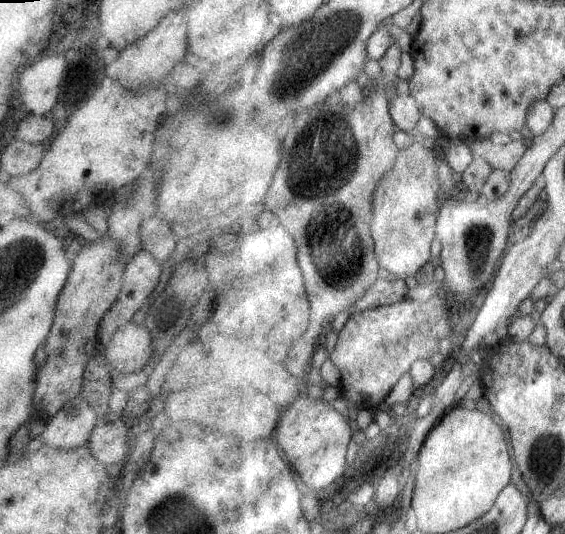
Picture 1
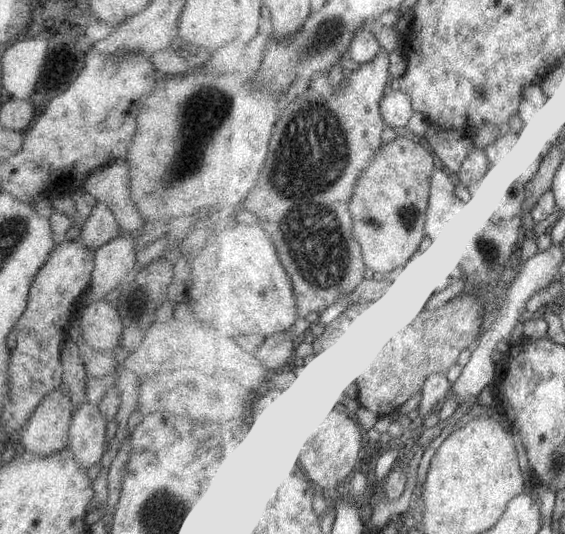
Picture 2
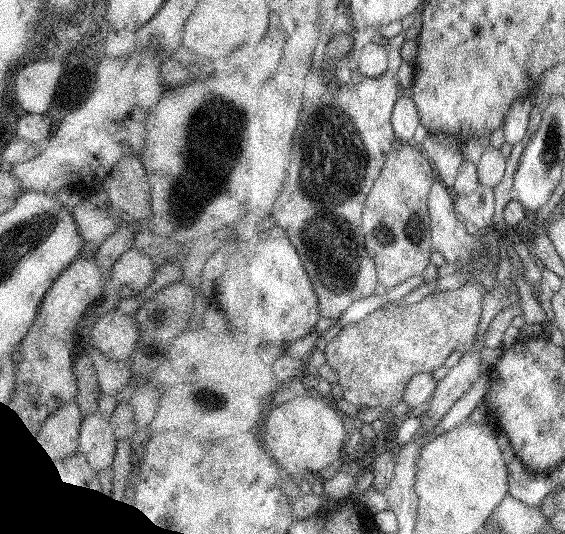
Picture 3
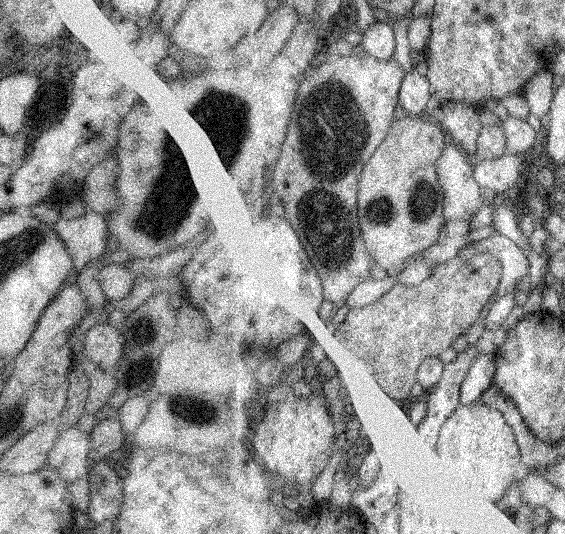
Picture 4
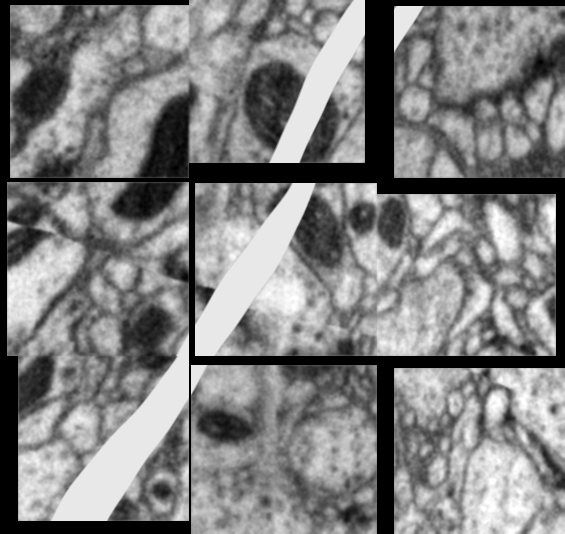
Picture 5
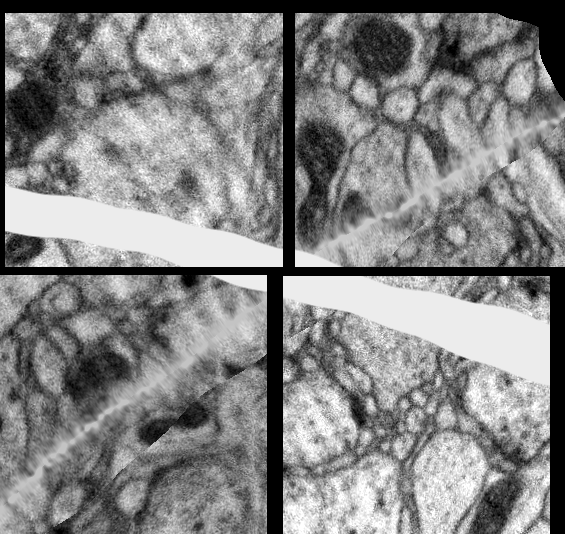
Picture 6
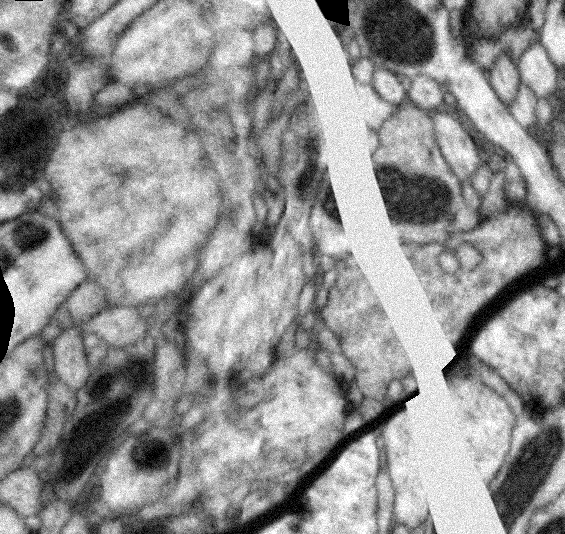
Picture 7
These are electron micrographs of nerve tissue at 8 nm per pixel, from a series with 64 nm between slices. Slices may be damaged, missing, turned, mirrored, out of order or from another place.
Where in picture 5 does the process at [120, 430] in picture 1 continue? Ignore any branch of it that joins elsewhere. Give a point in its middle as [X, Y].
[80, 426]

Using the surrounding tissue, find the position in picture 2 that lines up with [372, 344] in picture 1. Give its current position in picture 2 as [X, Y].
[389, 359]

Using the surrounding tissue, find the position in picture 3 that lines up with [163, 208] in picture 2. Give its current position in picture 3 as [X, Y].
[188, 222]

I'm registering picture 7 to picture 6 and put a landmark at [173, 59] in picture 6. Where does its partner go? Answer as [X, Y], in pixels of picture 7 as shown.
[167, 63]

